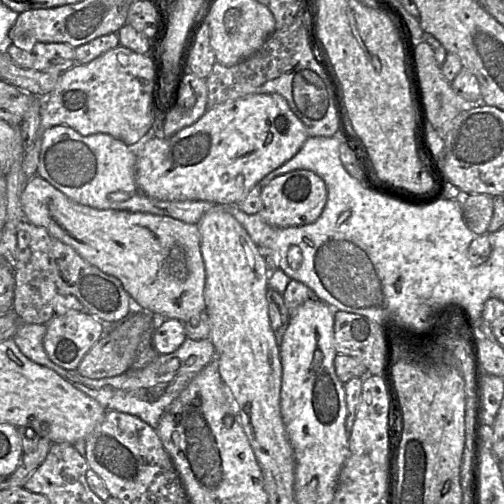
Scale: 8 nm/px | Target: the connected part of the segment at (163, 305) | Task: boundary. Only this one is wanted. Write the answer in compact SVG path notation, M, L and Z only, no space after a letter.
M37 174L28 180L21 195L21 206L27 221L45 228L54 239L70 245L88 263L118 278L130 295L135 308L160 319L177 319L182 323L206 310L206 274L200 250L198 224L187 224L171 217L149 213L101 210L82 205Z

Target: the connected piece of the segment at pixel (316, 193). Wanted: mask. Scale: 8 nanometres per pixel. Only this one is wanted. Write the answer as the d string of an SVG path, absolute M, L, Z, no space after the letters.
M294 170L275 177L262 189L262 207L258 216L268 225L278 228L311 224L321 215L327 201L324 180L310 170Z

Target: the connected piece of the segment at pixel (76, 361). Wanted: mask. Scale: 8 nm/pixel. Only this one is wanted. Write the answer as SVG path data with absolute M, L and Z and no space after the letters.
M87 311L54 315L46 324L44 349L56 365L76 370L86 353L105 333L106 324Z

